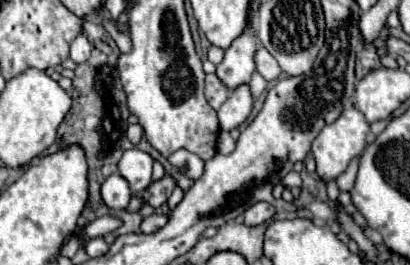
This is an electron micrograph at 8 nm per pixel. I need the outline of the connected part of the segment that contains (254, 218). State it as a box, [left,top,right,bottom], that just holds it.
[244,203,276,227]

